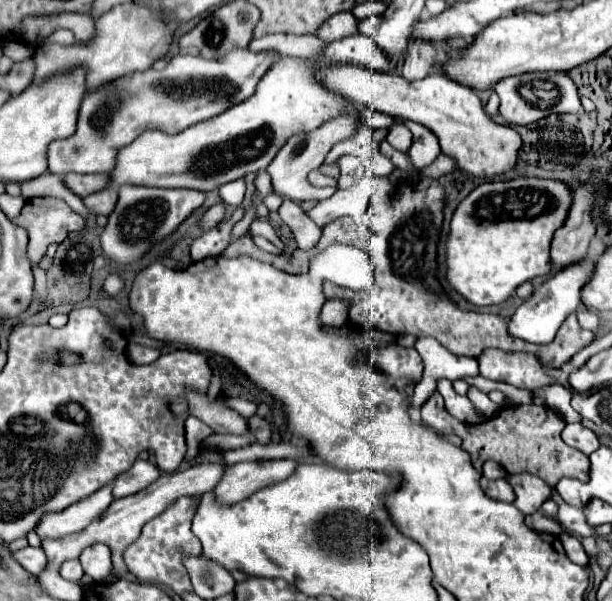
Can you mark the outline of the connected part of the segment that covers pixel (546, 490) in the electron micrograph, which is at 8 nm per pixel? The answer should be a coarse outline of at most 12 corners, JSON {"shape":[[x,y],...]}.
{"shape":[[507,475],[513,505],[535,513],[553,491],[537,475]]}

